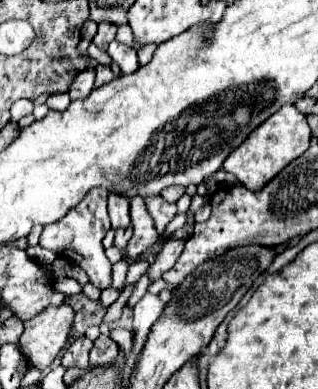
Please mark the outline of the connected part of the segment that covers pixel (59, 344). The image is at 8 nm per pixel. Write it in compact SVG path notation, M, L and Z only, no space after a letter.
M61 304L49 306L25 322L25 330L17 346L23 356L27 356L33 368L45 370L51 366L51 362L67 342L73 316L73 308L69 304Z

